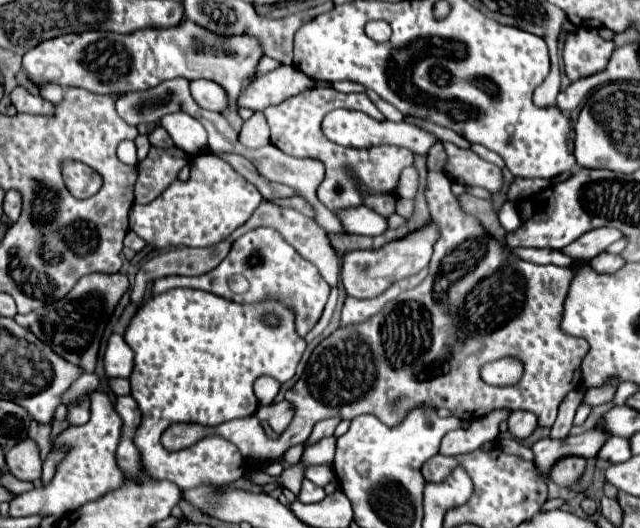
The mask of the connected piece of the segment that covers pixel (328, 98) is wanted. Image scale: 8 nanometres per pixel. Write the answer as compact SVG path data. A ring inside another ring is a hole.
M307 89L295 97L289 97L287 101L267 107L265 119L270 127L270 140L273 145L277 145L283 153L293 155L293 157L311 157L319 159L325 165L325 179L321 181L317 195L323 205L327 205L331 211L339 209L353 209L363 205L363 193L359 193L359 185L365 187L371 193L389 193L395 195L395 189L399 185L399 175L405 167L413 165L413 153L409 149L399 149L399 147L369 147L369 149L349 149L341 147L337 143L331 143L323 131L321 131L321 121L323 117L333 111L333 109L357 109L374 119L383 121L383 114L367 99L363 93L339 93L333 89Z

